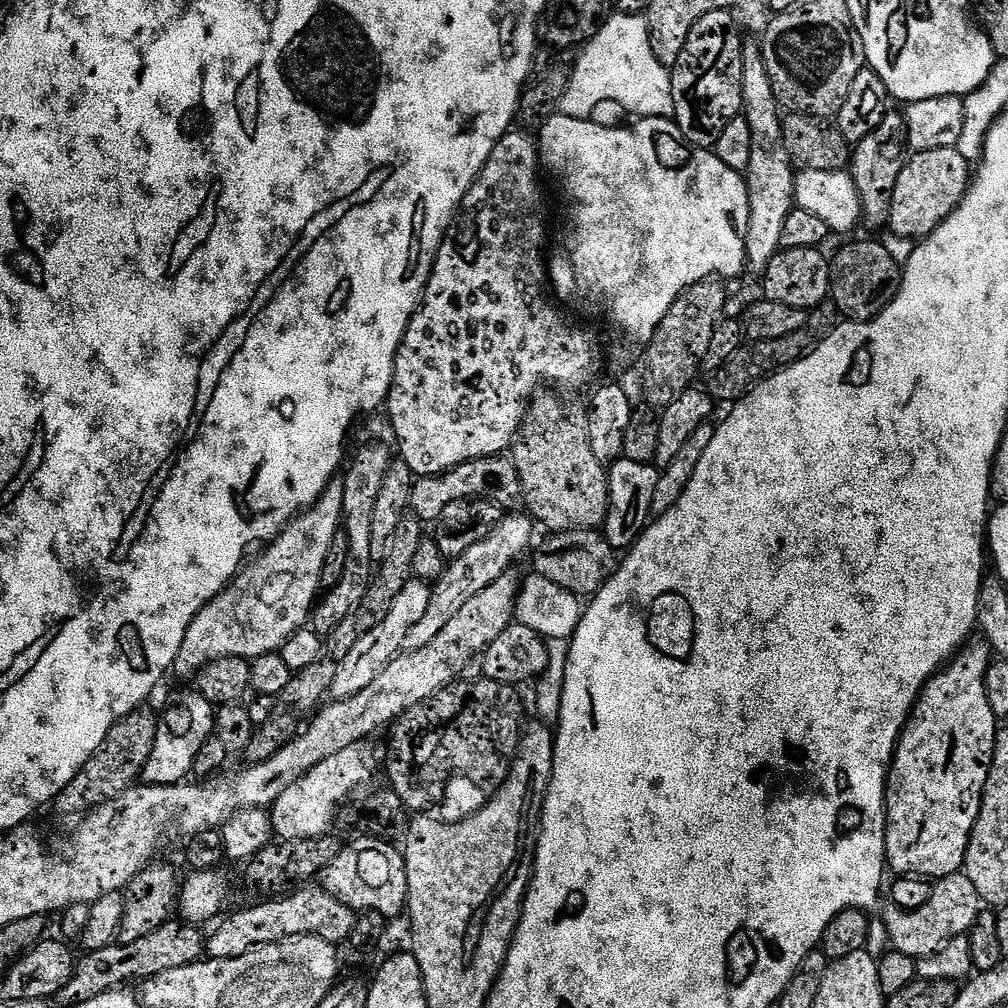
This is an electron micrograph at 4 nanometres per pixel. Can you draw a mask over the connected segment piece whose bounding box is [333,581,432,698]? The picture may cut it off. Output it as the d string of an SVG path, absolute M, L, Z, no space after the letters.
M424 581L420 588L416 588L416 592L420 592L420 596L424 596L424 604L400 604L400 597L397 596L386 620L378 627L370 630L368 634L362 635L356 646L352 647L352 651L346 655L342 662L338 663L333 689L338 692L340 690L339 695L341 697L351 697L360 690L367 688L373 680L383 673L388 665L392 664L407 649L409 645L407 633L425 616L428 604L430 604L432 589L429 583Z

